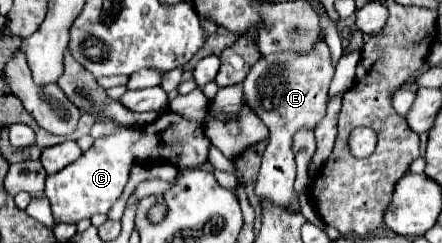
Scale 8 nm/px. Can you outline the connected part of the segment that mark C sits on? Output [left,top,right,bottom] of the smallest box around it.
[45,112,211,224]

